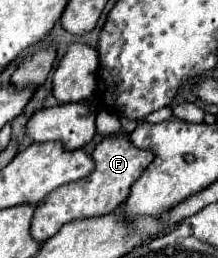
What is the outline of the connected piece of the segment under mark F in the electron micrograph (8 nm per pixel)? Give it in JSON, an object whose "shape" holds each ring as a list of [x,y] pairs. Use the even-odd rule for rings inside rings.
{"shape":[[[127,136],[103,138],[103,142],[97,144],[91,156],[95,160],[95,168],[85,180],[77,180],[75,184],[65,184],[57,188],[57,192],[51,192],[41,204],[37,204],[31,220],[31,236],[37,242],[49,240],[67,222],[111,214],[115,208],[119,208],[125,202],[131,184],[145,172],[149,162],[153,162],[153,154],[149,150],[133,148]]]}

